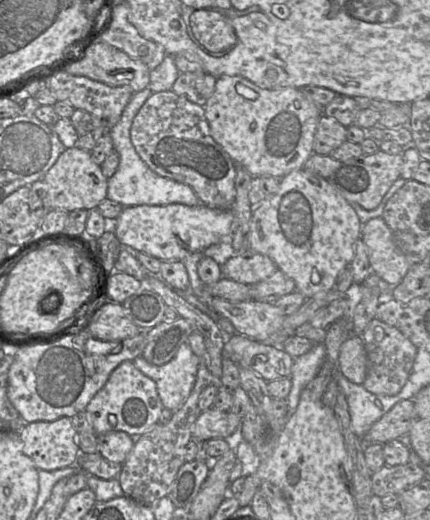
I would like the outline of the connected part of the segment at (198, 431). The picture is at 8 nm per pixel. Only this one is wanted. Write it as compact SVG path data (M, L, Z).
M215 408L202 411L192 425L192 440L225 439L235 432L240 421L236 415Z

